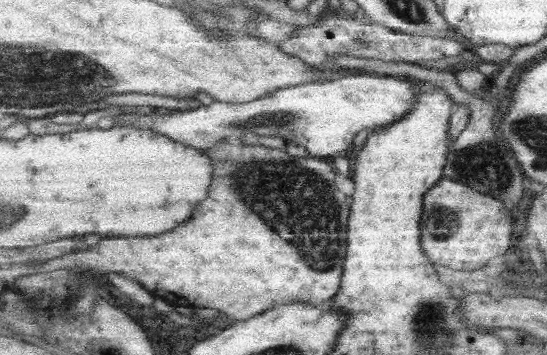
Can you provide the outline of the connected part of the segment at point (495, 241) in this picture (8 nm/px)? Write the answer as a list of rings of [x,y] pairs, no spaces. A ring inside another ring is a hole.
[[[444,176],[429,190],[429,194],[425,194],[425,214],[421,222],[425,254],[433,263],[480,275],[489,260],[503,257],[509,251],[514,221],[510,206],[509,210],[501,200],[483,196],[469,185]]]

